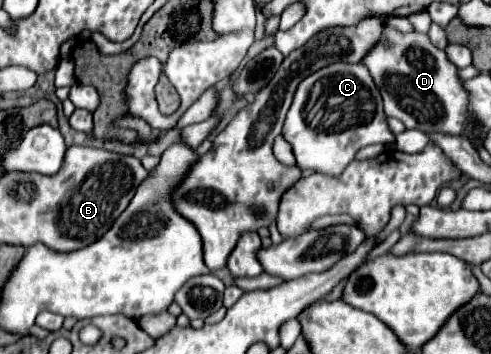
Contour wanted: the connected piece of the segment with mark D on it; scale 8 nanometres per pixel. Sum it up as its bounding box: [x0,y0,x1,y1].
[362,23,466,135]

